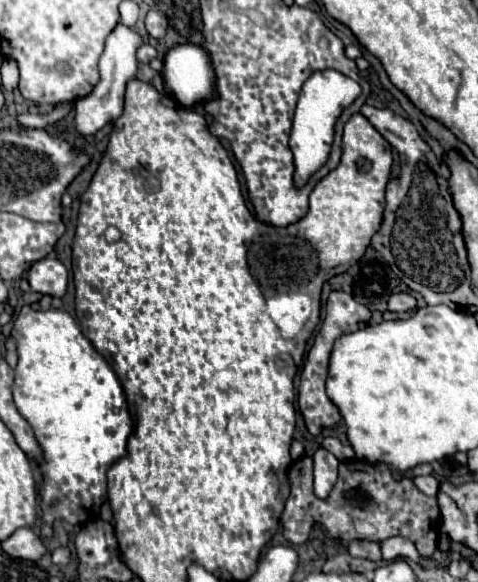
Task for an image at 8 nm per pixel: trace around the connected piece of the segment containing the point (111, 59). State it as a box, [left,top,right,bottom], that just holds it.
[75,24,141,136]

